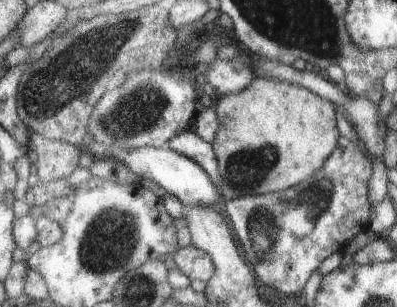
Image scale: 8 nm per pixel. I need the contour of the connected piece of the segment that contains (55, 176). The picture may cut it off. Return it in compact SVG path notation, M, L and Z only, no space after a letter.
M32 130L32 148L36 152L40 148L37 173L43 184L67 178L80 168L82 148L78 145L44 138Z

